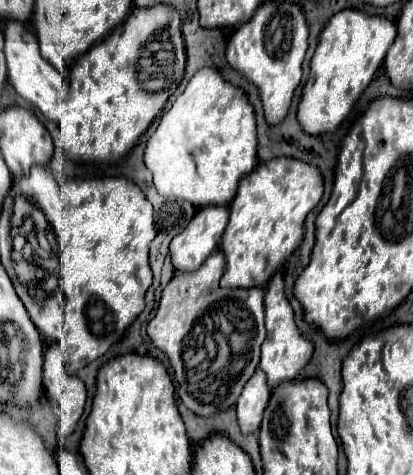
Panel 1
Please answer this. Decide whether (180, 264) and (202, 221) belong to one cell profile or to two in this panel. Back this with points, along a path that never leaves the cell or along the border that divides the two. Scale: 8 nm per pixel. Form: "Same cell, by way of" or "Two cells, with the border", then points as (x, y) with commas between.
Same cell, by way of (192, 239)

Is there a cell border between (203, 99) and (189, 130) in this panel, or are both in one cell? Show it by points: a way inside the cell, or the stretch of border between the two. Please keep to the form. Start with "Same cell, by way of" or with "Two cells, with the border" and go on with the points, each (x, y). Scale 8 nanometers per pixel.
Same cell, by way of (195, 115)

